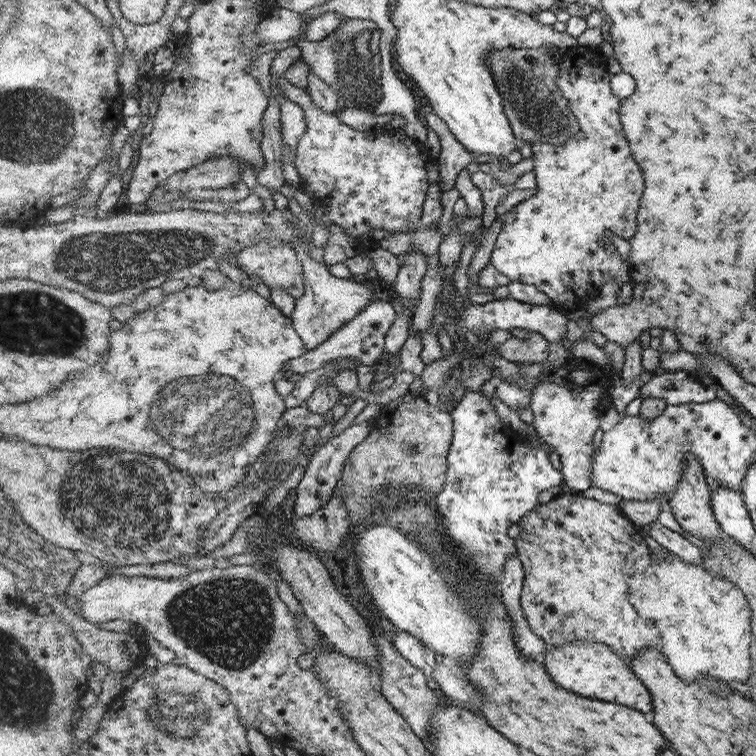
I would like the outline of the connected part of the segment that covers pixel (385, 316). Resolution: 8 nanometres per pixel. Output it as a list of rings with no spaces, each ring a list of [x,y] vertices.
[[[376,300],[371,302],[354,320],[346,323],[314,350],[307,351],[302,357],[290,360],[286,370],[292,371],[298,378],[303,374],[318,370],[326,363],[344,358],[358,359],[362,364],[374,367],[379,364],[384,354],[385,335],[394,323],[395,317],[396,310],[387,301]]]

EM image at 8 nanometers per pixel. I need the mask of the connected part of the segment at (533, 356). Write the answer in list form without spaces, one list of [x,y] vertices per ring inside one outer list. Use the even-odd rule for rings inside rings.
[[[530,331],[526,339],[510,338],[496,346],[496,353],[505,359],[520,365],[546,362],[550,343],[539,332]]]

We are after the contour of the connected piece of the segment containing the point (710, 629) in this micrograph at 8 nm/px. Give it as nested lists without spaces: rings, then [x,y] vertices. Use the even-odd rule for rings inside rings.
[[[672,552],[667,558],[651,556],[647,573],[644,576],[633,574],[628,580],[628,595],[642,618],[651,620],[661,632],[664,643],[659,643],[660,652],[675,669],[678,676],[688,682],[702,678],[716,678],[721,683],[737,682],[739,687],[750,678],[750,640],[754,640],[752,610],[747,597],[731,580],[719,579],[704,567],[686,564]]]

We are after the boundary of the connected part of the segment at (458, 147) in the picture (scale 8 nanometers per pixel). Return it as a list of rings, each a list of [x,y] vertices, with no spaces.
[[[434,112],[426,115],[426,121],[428,121],[428,130],[436,132],[441,144],[441,153],[436,161],[439,163],[439,178],[443,182],[440,185],[442,194],[445,190],[454,188],[458,173],[466,169],[473,160],[476,162],[478,158],[474,158],[470,151],[456,140],[451,128],[444,124]]]

